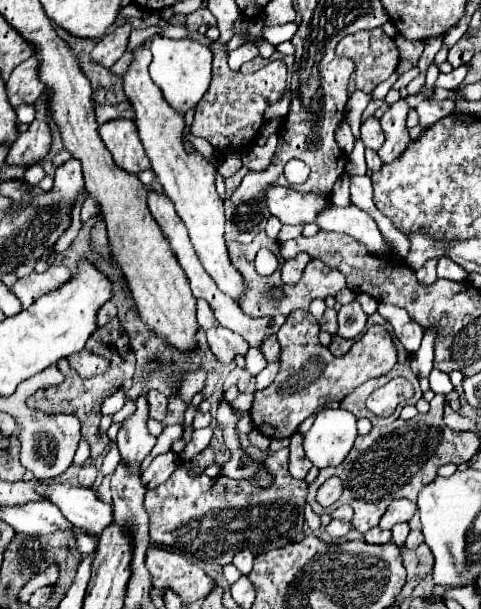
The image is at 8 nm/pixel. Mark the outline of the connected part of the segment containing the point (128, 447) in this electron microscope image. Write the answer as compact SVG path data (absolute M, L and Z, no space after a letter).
M142 393L136 399L134 415L126 417L118 431L118 449L120 449L122 461L130 469L140 469L142 459L156 445L156 437L150 435L146 421L148 421L148 399L146 399L146 393Z

